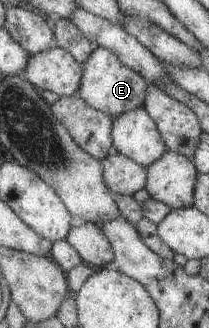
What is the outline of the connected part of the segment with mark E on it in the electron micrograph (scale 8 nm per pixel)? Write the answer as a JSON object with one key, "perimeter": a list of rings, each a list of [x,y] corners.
{"perimeter":[[[97,47],[89,56],[85,64],[85,74],[81,80],[81,90],[78,93],[92,107],[105,111],[114,119],[125,112],[131,112],[145,106],[149,84],[142,74],[133,67],[127,66],[114,50],[105,47]]]}

